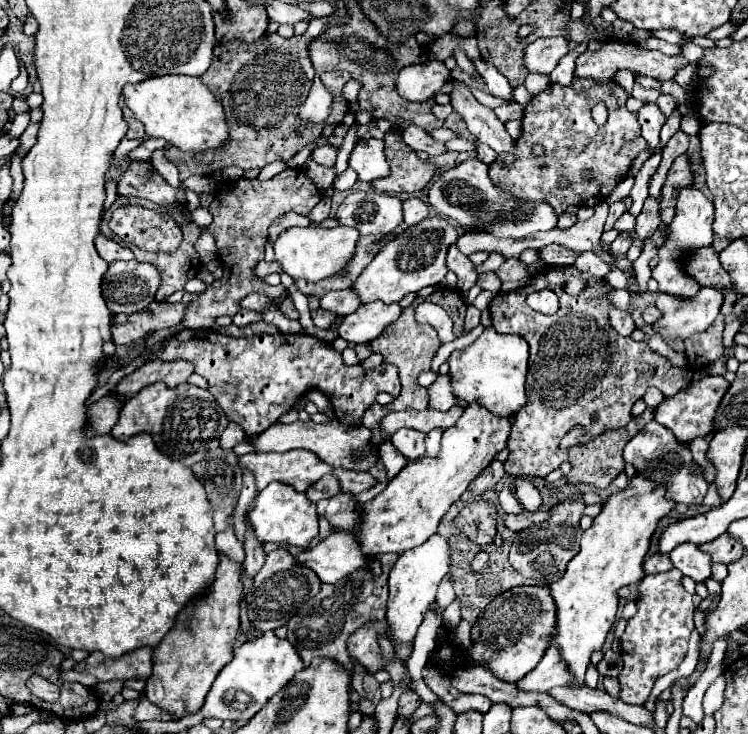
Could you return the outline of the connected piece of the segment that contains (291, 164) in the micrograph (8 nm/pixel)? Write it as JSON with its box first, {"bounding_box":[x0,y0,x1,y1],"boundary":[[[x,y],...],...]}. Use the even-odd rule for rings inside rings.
{"bounding_box":[286,141,316,169],"boundary":[[[316,141],[309,143],[301,151],[299,151],[295,157],[292,157],[286,162],[288,167],[292,169],[302,168],[315,147]]]}

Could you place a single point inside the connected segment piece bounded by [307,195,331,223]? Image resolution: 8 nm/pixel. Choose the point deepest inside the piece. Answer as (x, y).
(321, 211)

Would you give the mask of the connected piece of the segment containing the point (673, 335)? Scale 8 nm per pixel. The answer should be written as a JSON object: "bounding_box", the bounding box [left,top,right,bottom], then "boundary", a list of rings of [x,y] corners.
{"bounding_box":[653,287,723,341],"boundary":[[[701,287],[695,297],[673,297],[669,293],[659,293],[655,307],[661,311],[661,317],[653,323],[653,329],[667,341],[687,339],[693,333],[705,331],[715,321],[715,317],[719,315],[721,303],[723,303],[723,293],[713,287]]]}

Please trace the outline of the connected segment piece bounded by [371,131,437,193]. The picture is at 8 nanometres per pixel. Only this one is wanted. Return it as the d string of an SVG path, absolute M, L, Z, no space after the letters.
M391 131L385 133L385 151L389 153L389 167L391 173L383 179L375 179L371 182L377 191L385 193L401 193L401 191L421 191L431 177L435 175L435 163L421 161L415 151L407 149L407 145L401 143L401 133Z

